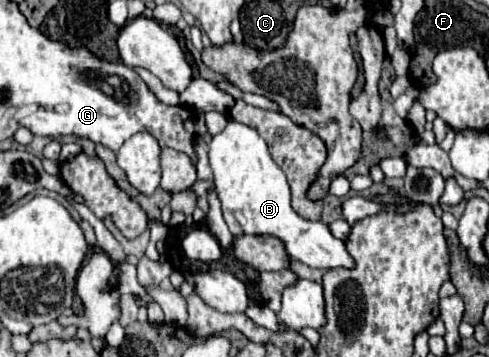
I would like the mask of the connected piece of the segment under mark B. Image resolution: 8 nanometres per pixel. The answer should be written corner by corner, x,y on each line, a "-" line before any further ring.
229,120
225,130
215,134
209,142
209,164
215,174
215,186
223,206
223,216
233,236
275,236
285,242
289,256
311,268
355,268
355,260
347,252
345,242
337,240
327,224
305,220
291,208
287,178
283,170
273,162
267,144
263,138
259,138
257,130
247,124

